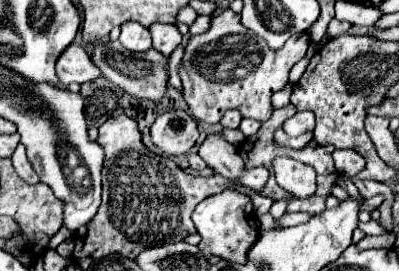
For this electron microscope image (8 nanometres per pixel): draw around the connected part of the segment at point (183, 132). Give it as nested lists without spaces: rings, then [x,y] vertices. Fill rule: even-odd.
[[[166,111],[152,123],[150,137],[164,155],[182,155],[194,147],[198,139],[198,127],[194,117],[186,111]]]

